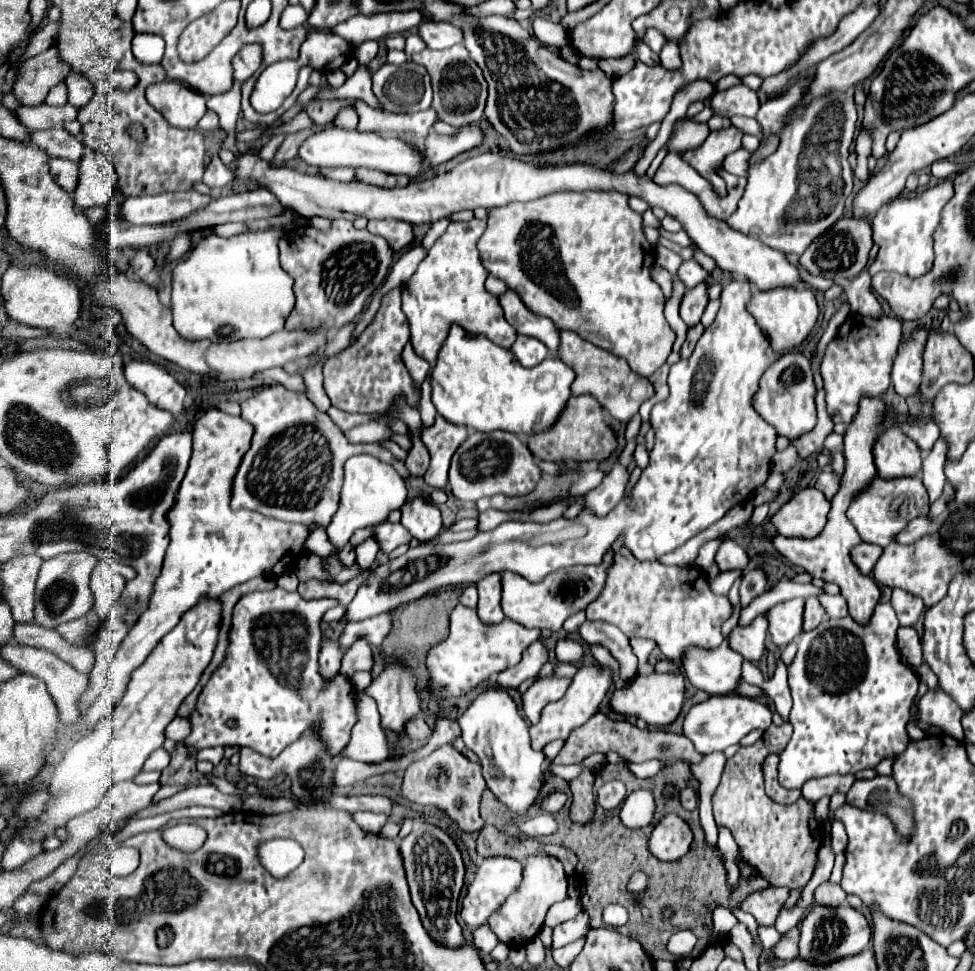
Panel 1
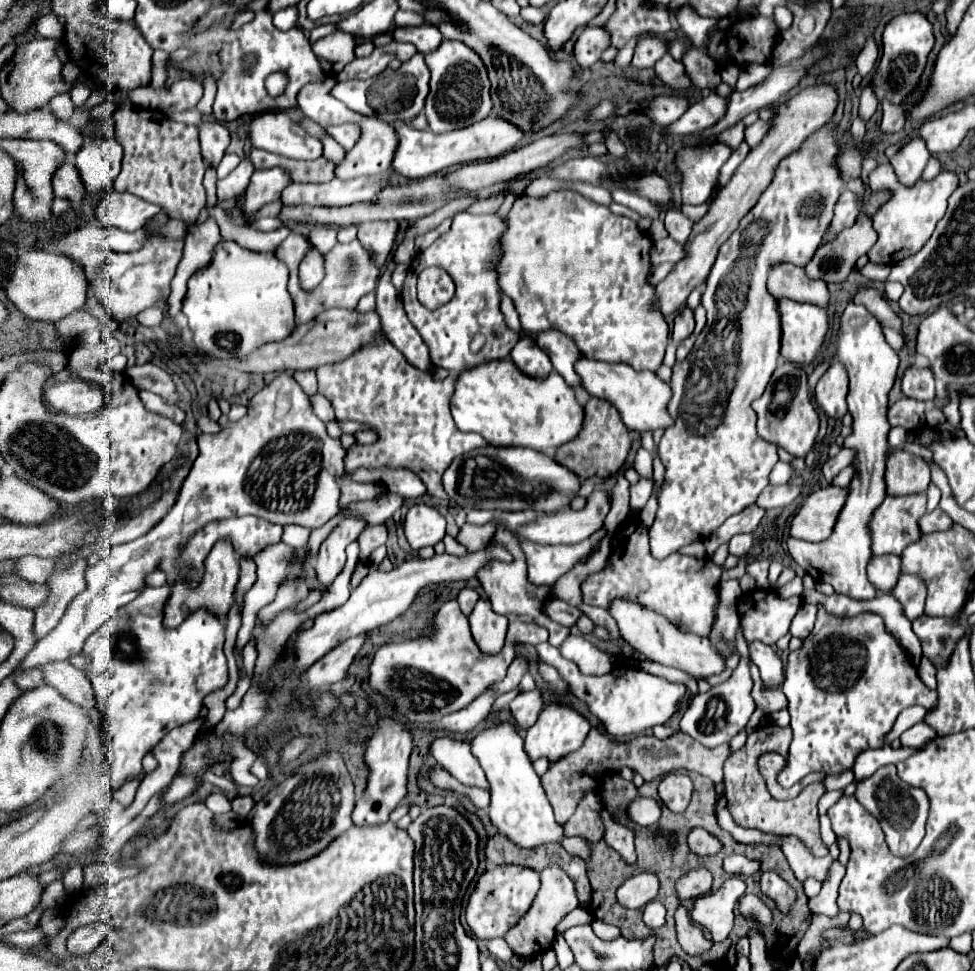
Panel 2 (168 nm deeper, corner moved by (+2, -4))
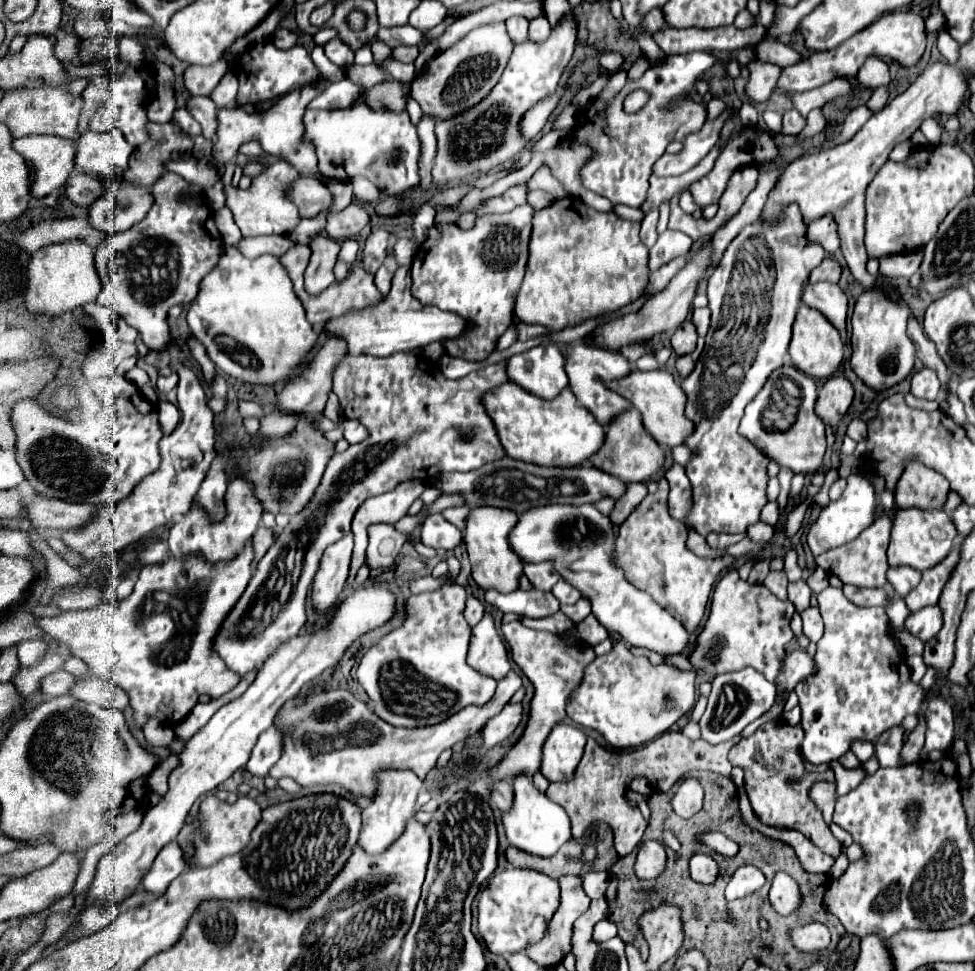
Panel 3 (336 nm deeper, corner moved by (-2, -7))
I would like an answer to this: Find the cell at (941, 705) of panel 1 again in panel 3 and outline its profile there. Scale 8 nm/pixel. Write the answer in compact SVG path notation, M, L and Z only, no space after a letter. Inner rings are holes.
M895 725L887 731L883 731L883 735L879 735L877 743L875 743L875 757L879 759L881 767L897 767L899 765L899 751L903 745L903 735L905 735L905 727L903 725Z

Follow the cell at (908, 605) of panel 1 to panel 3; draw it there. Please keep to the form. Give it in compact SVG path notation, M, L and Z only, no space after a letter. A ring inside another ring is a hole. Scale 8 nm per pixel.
M955 545L953 551L947 555L947 559L939 561L935 567L921 573L921 583L913 591L909 591L909 595L905 597L905 603L911 611L919 611L927 605L935 605L939 601L941 589L947 583L949 573L955 567L957 559L959 559L959 547Z

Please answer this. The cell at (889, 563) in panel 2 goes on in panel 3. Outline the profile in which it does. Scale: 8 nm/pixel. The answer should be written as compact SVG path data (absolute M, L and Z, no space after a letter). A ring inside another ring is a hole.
M889 567L887 581L891 583L897 595L905 597L921 581L921 573L915 571L913 567Z

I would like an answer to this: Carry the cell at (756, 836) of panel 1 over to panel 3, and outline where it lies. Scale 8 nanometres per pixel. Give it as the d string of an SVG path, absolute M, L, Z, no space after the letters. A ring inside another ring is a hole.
M769 721L761 725L751 737L741 739L729 753L729 761L733 767L741 767L745 771L745 791L749 797L749 803L759 815L759 821L771 827L783 827L783 829L795 829L805 833L807 839L811 839L823 853L831 855L833 859L841 853L841 843L833 837L829 827L825 825L821 811L817 809L815 801L809 797L809 789L817 781L835 779L833 771L827 773L805 773L803 759L797 751L803 741L803 729L801 727L789 727L785 721ZM795 777L795 785L787 785L787 779Z

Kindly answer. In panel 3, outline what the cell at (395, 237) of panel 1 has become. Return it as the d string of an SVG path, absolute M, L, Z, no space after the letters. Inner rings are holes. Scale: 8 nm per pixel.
M373 229L363 247L363 265L369 273L377 273L387 257L389 247L389 233L385 229Z

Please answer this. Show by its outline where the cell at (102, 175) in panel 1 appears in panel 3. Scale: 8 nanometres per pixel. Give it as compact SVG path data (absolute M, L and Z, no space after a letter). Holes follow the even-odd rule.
M119 129L107 133L85 131L77 141L75 167L91 177L119 177L129 167L133 147Z

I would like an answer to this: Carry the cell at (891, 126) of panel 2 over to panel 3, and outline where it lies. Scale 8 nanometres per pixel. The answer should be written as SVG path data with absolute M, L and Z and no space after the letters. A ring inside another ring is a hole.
M869 57L869 59L865 61L865 65L861 67L861 75L857 73L857 79L861 81L861 85L873 87L873 89L877 89L877 87L881 87L881 85L885 85L885 87L891 85L889 69L887 69L887 65L885 65L881 59L877 59L877 57Z

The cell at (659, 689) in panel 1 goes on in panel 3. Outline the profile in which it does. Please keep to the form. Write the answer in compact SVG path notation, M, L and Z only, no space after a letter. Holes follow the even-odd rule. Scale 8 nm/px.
M625 643L613 645L613 651L597 657L591 661L585 671L583 671L583 681L581 685L573 691L573 697L567 705L567 715L589 729L599 731L613 747L619 749L629 749L637 747L641 743L647 743L649 739L667 733L679 717L683 717L687 711L693 709L695 705L695 673L691 671L679 671L671 665L653 665L645 657L633 657Z

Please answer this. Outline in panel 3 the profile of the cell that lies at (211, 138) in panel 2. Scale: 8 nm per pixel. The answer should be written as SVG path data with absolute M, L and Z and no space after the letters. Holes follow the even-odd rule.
M193 97L187 101L187 109L189 113L199 121L201 129L203 129L203 137L209 141L215 141L217 135L217 109L215 103L209 97Z

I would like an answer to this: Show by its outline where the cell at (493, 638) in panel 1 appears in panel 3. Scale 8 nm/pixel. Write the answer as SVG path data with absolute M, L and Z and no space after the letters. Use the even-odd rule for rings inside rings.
M443 585L437 591L411 595L407 601L409 617L403 623L403 627L391 631L385 635L375 647L371 647L359 667L357 667L357 679L361 687L367 691L375 713L385 719L387 723L395 727L427 727L437 725L443 719L449 719L461 707L467 705L483 705L487 703L497 687L497 681L493 681L487 675L479 675L473 667L467 665L467 651L471 641L471 627L463 617L465 609L465 589L461 585Z

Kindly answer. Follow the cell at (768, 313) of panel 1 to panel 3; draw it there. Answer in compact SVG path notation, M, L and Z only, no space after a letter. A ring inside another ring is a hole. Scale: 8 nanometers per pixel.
M801 305L795 317L795 323L793 323L793 339L789 345L789 355L791 355L793 365L805 375L827 379L839 369L843 361L843 343L841 343L839 331L827 321L825 315L821 315L819 311L807 305Z

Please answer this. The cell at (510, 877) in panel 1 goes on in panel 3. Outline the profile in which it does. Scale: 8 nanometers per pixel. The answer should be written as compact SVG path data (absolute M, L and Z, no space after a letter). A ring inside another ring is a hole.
M507 869L491 877L487 887L479 893L479 933L489 951L497 955L511 955L523 951L527 945L539 941L547 929L547 921L559 905L559 883L539 871Z

